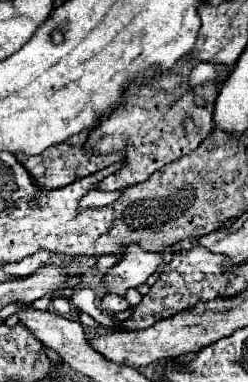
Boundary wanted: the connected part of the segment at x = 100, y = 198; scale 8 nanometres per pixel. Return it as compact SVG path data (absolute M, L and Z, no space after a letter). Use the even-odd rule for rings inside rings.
M92 190L84 196L84 200L80 200L80 208L100 208L110 204L112 200L116 200L120 196L120 190L116 192L102 192L102 190Z

